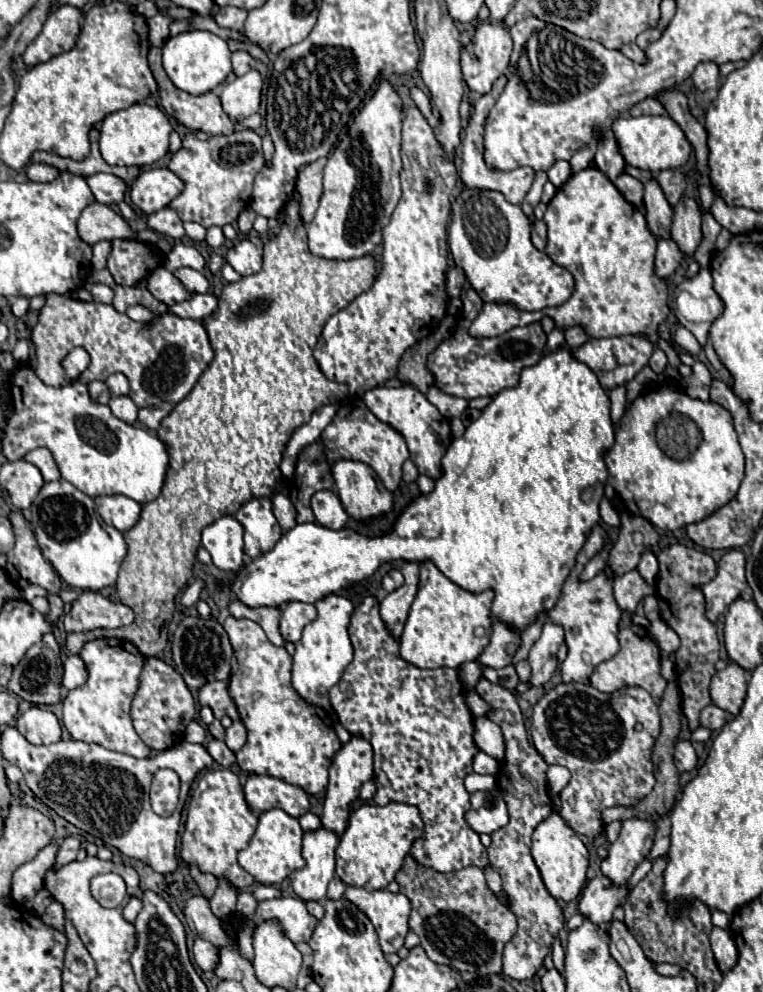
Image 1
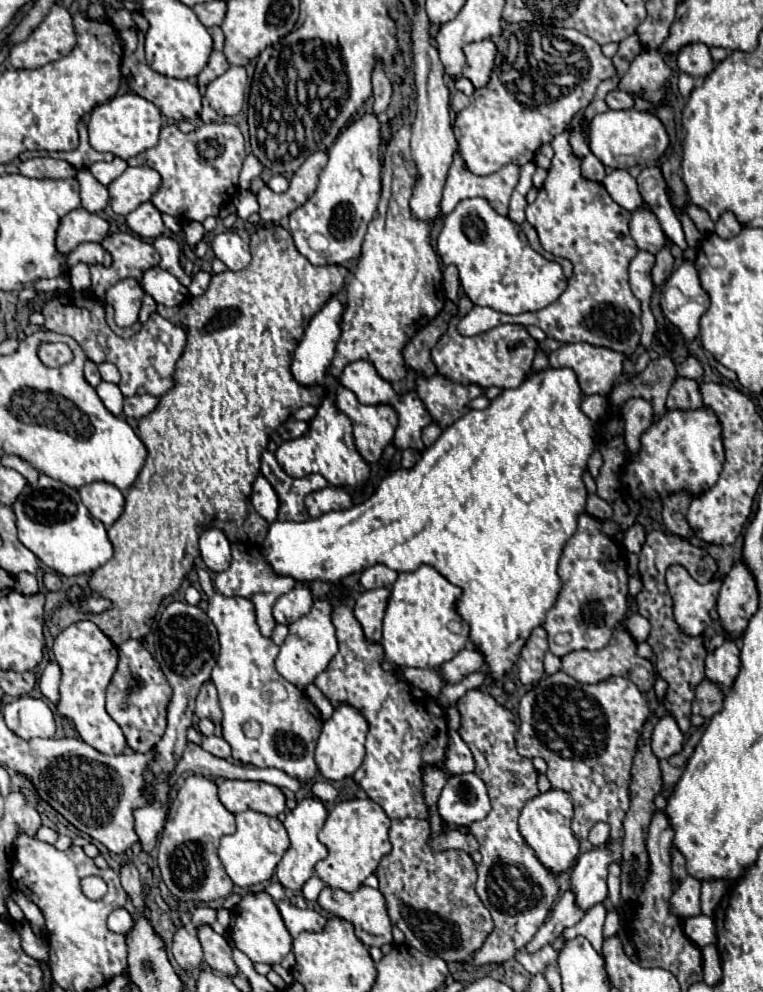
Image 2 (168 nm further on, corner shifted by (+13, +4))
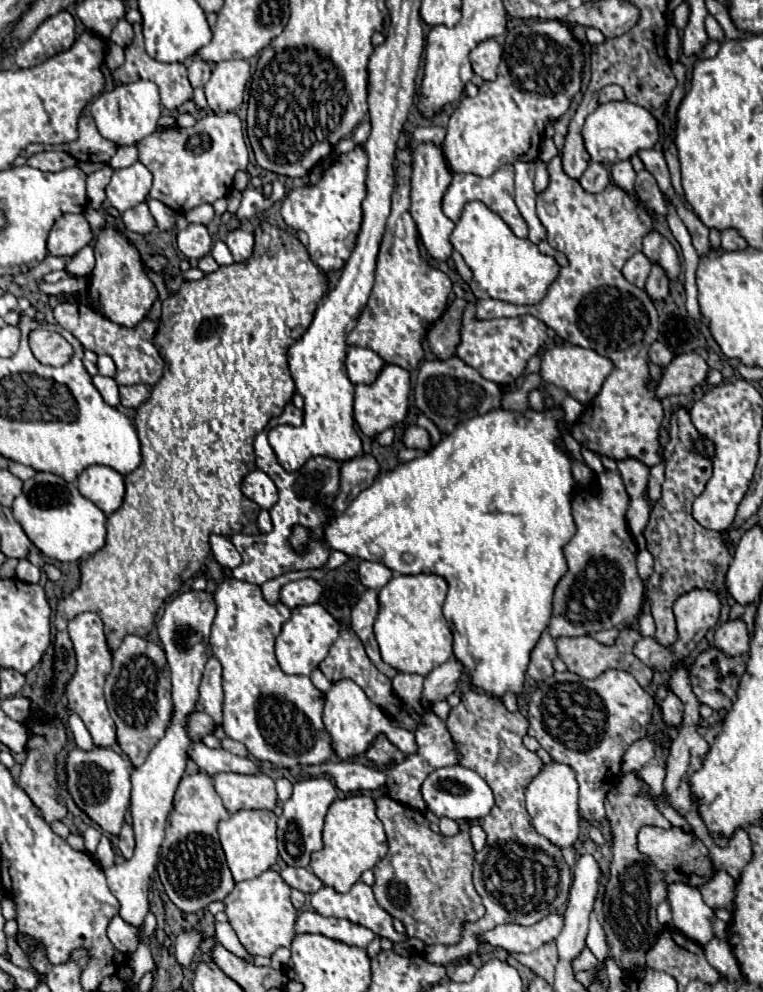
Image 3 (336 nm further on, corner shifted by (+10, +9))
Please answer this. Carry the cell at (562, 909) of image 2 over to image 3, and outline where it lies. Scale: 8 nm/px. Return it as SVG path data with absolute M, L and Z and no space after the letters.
M549 914L533 926L501 924L489 932L479 934L479 942L487 942L491 946L503 948L509 954L533 952L541 944L555 940L557 932L561 932L561 924L563 924L563 916L559 914Z

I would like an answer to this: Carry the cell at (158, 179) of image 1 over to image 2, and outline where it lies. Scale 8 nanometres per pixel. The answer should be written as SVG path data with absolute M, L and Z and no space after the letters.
M128 167L108 187L110 205L114 213L128 215L138 205L150 201L160 185L162 177L158 171L150 167Z

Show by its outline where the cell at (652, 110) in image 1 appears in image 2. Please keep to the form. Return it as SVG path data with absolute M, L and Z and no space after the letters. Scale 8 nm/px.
M610 91L606 95L606 103L610 109L632 109L634 107L634 99L622 91Z

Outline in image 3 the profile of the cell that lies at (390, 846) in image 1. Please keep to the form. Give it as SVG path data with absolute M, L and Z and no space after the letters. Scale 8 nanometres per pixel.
M349 796L335 800L325 816L323 848L311 854L311 870L335 892L349 892L365 870L371 870L387 854L387 836L383 824L375 816L375 802L369 796Z

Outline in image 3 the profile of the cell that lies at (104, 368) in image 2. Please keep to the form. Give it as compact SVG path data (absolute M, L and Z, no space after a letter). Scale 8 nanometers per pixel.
M99 356L97 358L97 368L99 368L101 376L113 376L115 374L115 364L109 356Z

